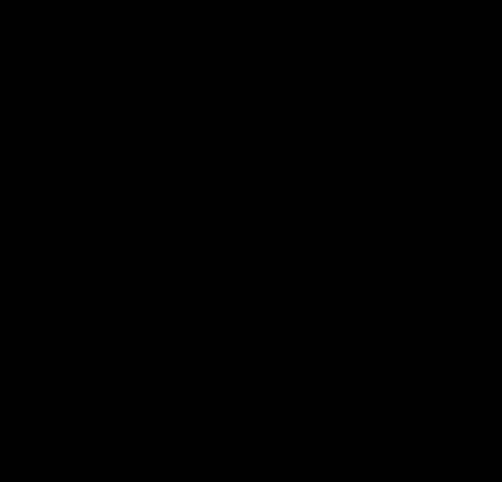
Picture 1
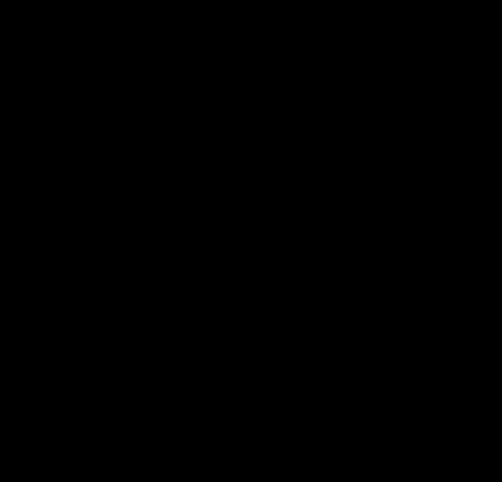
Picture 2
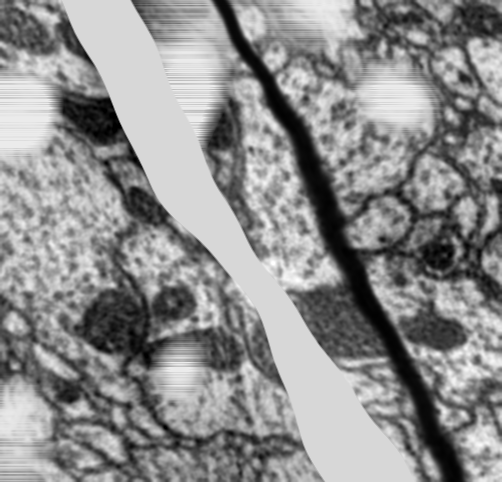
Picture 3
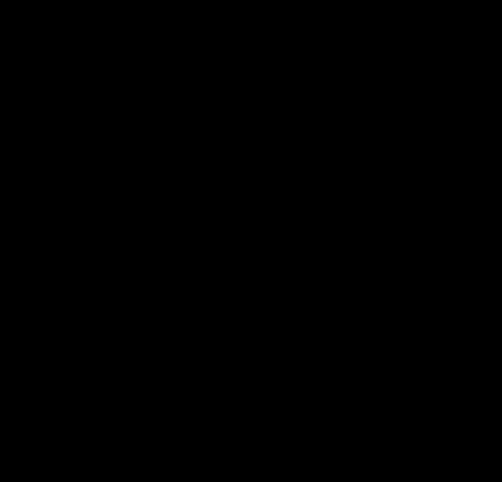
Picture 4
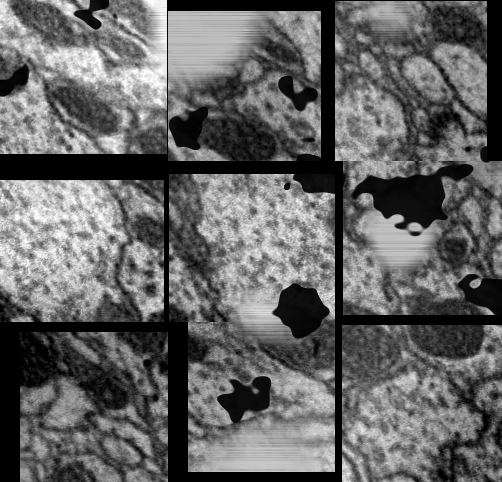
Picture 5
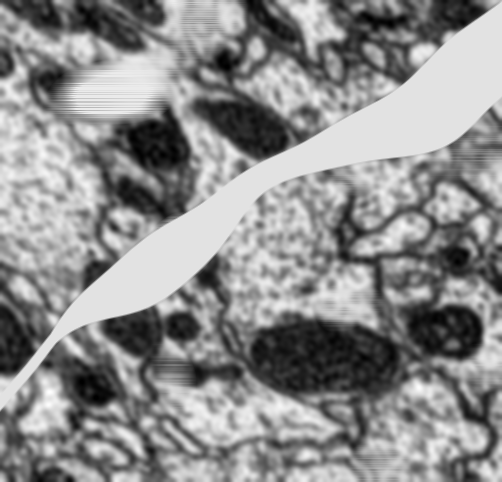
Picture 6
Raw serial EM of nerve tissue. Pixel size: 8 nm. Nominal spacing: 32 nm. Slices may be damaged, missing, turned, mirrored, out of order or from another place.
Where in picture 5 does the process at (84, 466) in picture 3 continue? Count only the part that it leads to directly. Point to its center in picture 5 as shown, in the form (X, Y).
(125, 453)

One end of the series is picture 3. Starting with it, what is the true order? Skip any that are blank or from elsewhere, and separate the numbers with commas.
3, 6, 5

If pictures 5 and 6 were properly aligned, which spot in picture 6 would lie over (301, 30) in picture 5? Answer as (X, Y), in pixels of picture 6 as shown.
(302, 9)

